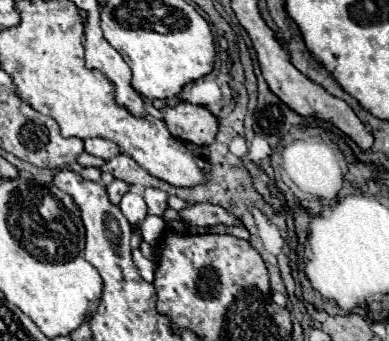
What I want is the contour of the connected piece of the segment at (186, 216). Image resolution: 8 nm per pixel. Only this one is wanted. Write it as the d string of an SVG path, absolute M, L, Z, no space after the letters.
M192 204L182 208L180 220L186 226L214 226L214 224L240 224L238 218L234 218L228 210L214 204Z

